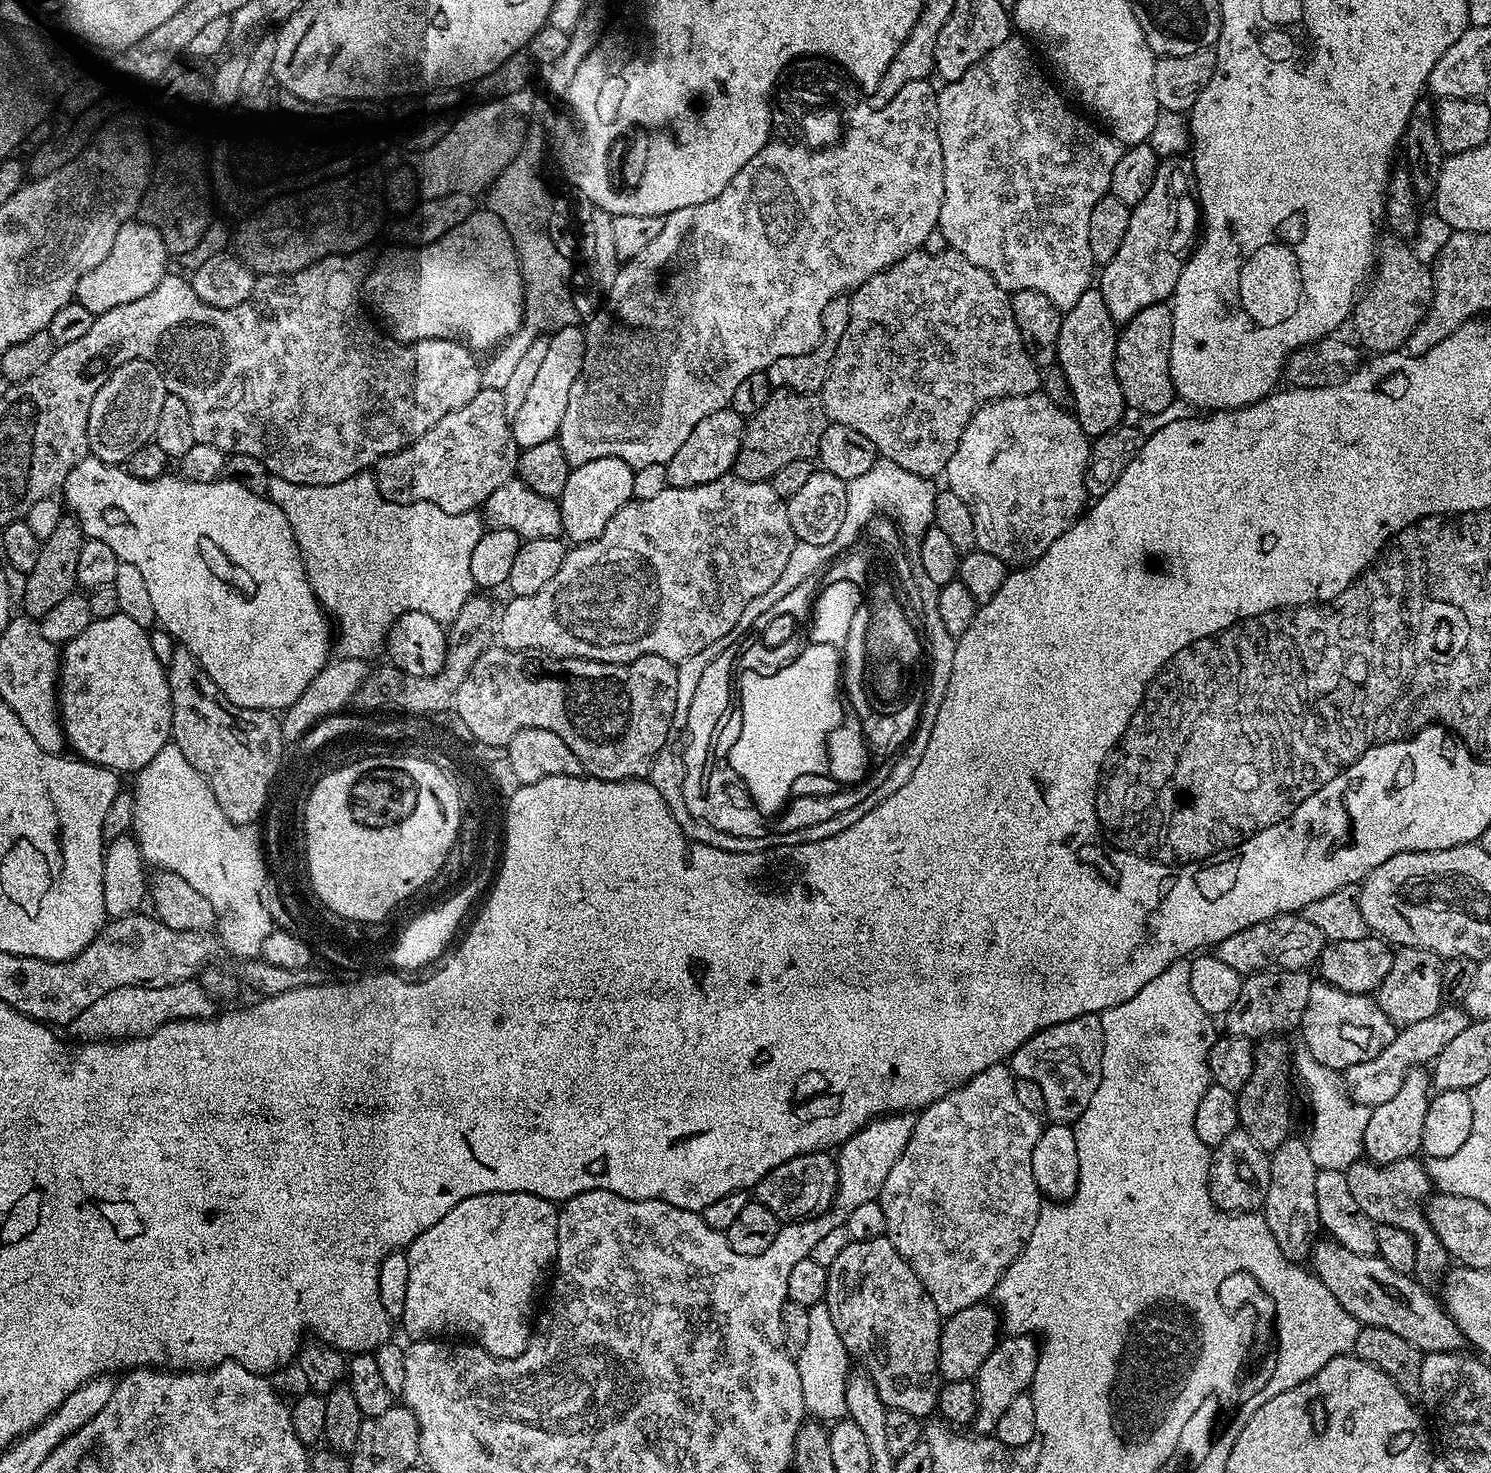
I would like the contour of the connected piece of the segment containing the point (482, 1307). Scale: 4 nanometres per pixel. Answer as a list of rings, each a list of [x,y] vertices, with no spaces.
[[[491,1192],[478,1194],[466,1198],[466,1202],[458,1202],[446,1218],[438,1218],[430,1230],[418,1234],[414,1242],[408,1245],[406,1251],[410,1262],[410,1282],[406,1285],[406,1310],[402,1317],[402,1325],[409,1332],[412,1340],[431,1340],[444,1338],[448,1332],[465,1332],[465,1337],[474,1338],[475,1343],[485,1348],[492,1356],[498,1358],[518,1358],[526,1350],[529,1340],[534,1335],[534,1312],[532,1316],[532,1303],[536,1300],[536,1291],[544,1280],[544,1271],[553,1267],[558,1250],[558,1218],[560,1217],[557,1205],[546,1198],[538,1198],[529,1192]]]

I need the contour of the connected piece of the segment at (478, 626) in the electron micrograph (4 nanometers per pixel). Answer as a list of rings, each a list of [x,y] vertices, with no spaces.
[[[473,594],[458,610],[448,632],[444,668],[436,676],[411,676],[391,666],[373,667],[356,690],[355,702],[368,702],[373,712],[409,712],[412,716],[436,716],[453,707],[458,686],[470,672],[470,666],[489,648],[494,640],[494,612],[487,595]]]

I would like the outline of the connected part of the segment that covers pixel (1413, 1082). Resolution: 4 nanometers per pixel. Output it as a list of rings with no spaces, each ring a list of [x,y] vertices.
[[[1424,1066],[1410,1069],[1394,1098],[1372,1109],[1370,1122],[1366,1122],[1363,1155],[1378,1165],[1415,1157],[1421,1151],[1422,1126],[1426,1126],[1426,1110],[1432,1091],[1429,1069]]]

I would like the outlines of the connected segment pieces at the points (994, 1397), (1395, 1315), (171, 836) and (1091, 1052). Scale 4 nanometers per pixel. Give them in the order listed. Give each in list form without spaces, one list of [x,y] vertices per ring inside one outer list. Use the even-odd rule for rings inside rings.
[[[1005,1335],[993,1348],[993,1352],[982,1363],[974,1377],[976,1385],[976,1416],[974,1428],[980,1434],[995,1433],[1002,1413],[1010,1407],[1014,1398],[1025,1395],[1036,1378],[1036,1367],[1040,1357],[1037,1341],[1031,1335]]]
[[[1322,1238],[1313,1245],[1310,1266],[1342,1308],[1362,1326],[1393,1331],[1424,1354],[1459,1351],[1465,1345],[1460,1328],[1441,1301],[1424,1290],[1421,1281],[1394,1270],[1379,1256],[1354,1254],[1336,1240]]]
[[[169,742],[146,762],[146,766],[135,773],[136,788],[131,789],[134,798],[134,818],[132,832],[145,861],[149,865],[167,866],[177,872],[182,879],[190,882],[198,894],[202,894],[210,902],[210,906],[220,904],[220,912],[228,912],[228,936],[236,936],[236,944],[252,944],[252,952],[260,956],[262,942],[266,942],[268,933],[273,931],[274,921],[268,913],[268,905],[252,904],[252,888],[259,892],[265,891],[266,864],[252,864],[252,840],[244,840],[242,824],[230,822],[226,814],[222,814],[222,806],[216,804],[214,794],[194,766],[182,754],[182,750],[175,742]]]
[[[1095,1012],[1050,1026],[1036,1032],[1010,1058],[1010,1067],[1021,1080],[1033,1080],[1042,1086],[1045,1117],[1057,1124],[1071,1125],[1090,1106],[1102,1074],[1104,1035]]]

